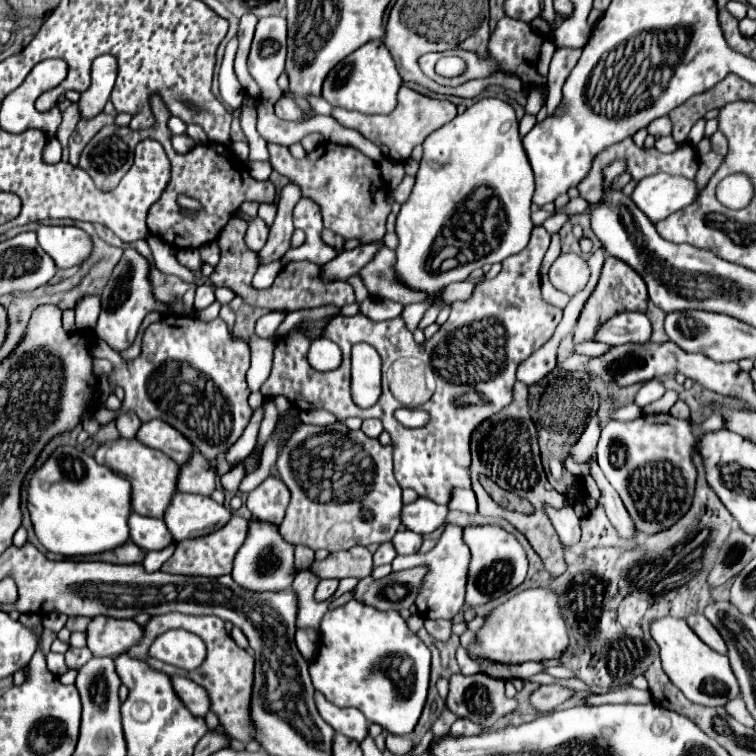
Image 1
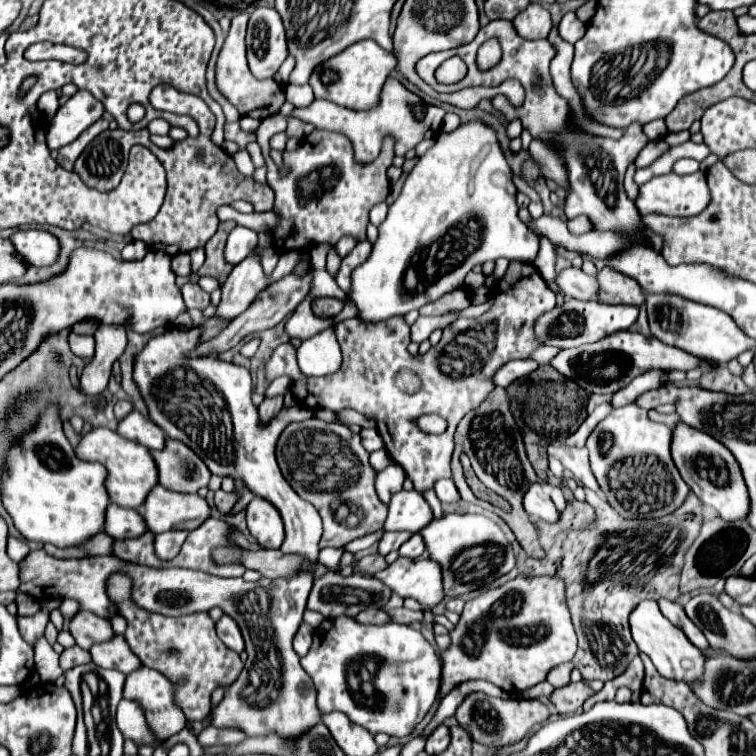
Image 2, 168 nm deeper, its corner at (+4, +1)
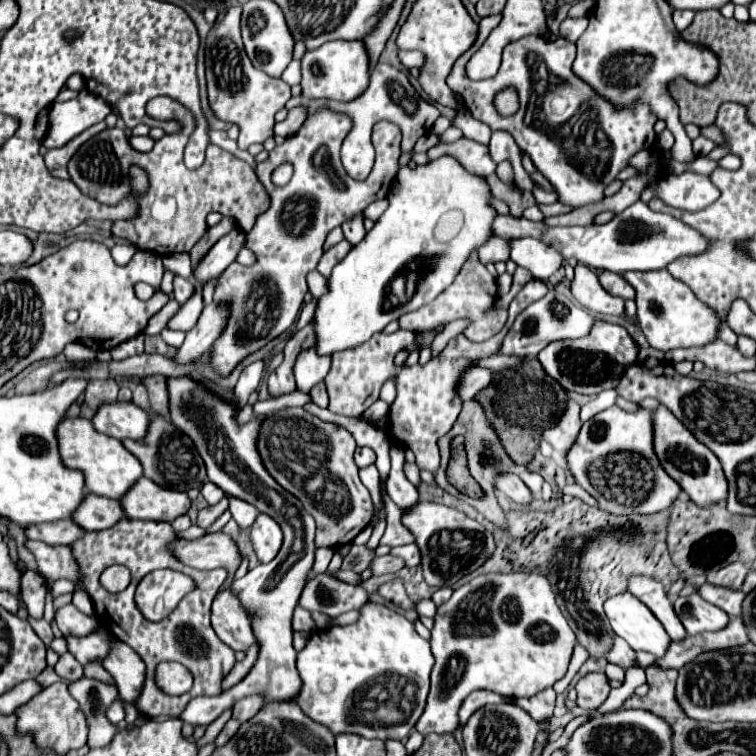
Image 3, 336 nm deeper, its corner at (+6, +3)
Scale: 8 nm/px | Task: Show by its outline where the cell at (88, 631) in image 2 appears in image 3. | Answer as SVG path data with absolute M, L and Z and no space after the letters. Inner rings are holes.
M72 603L56 611L56 623L64 637L70 637L70 635L84 637L84 635L90 635L98 627L96 617L80 613Z

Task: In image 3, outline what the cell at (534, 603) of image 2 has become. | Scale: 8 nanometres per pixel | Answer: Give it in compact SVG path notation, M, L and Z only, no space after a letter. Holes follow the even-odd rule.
M488 573L472 579L454 591L450 601L438 607L432 629L432 653L436 657L432 669L432 687L426 709L416 723L418 733L452 733L458 727L458 709L462 701L476 689L490 689L502 697L530 697L552 687L564 677L576 635L556 605L550 581L540 573Z

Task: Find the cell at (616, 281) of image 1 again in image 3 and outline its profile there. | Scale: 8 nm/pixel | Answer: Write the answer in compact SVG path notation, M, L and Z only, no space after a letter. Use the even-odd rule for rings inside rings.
M602 271L600 275L600 285L610 293L610 295L616 295L616 297L622 297L622 299L634 299L636 297L636 291L628 285L628 281L618 275L618 273L610 273L610 271Z

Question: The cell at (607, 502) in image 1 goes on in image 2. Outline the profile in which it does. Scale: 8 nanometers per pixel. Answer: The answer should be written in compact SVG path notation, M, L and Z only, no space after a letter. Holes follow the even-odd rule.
M554 439L548 445L548 455L554 455L562 461L562 465L588 489L592 491L600 491L590 465L588 465L588 451L586 447L568 447L566 441L562 439Z

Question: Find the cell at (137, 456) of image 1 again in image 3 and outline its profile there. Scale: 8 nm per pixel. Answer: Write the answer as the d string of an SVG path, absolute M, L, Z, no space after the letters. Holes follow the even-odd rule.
M64 419L62 425L58 425L58 443L66 467L82 469L86 473L88 493L120 501L130 491L130 485L134 485L134 481L138 481L144 475L142 463L122 445L122 441L96 431L88 419Z

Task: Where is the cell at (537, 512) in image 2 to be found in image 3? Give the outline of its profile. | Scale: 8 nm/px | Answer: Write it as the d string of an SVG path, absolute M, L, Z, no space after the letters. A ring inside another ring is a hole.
M508 473L508 475L498 477L496 489L502 491L516 505L530 505L532 499L534 499L532 497L532 491L526 487L526 483L518 475L514 475L514 473Z

